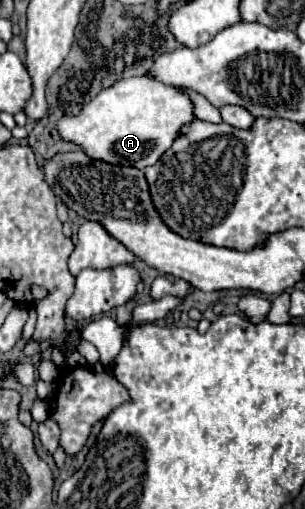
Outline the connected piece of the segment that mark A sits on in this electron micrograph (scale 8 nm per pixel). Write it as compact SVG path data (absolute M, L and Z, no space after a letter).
M136 76L104 88L76 116L62 116L56 122L56 130L64 142L74 142L92 160L118 166L132 164L142 170L156 164L178 136L180 126L192 120L192 102L180 88L158 84L148 76Z

